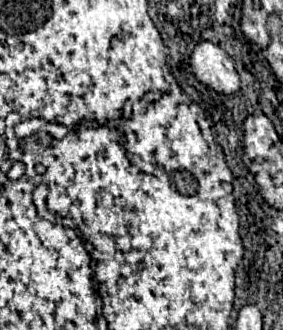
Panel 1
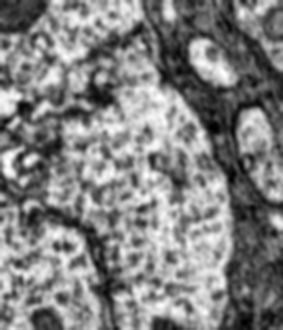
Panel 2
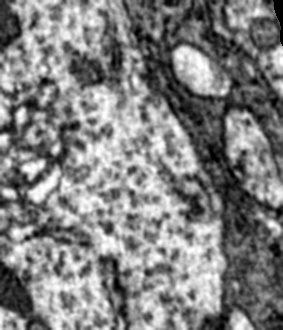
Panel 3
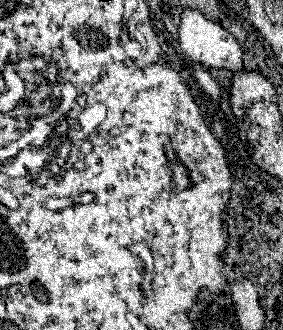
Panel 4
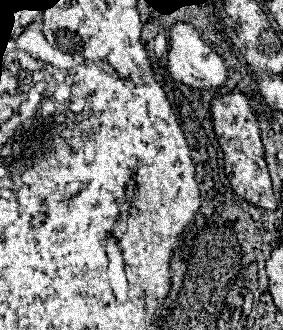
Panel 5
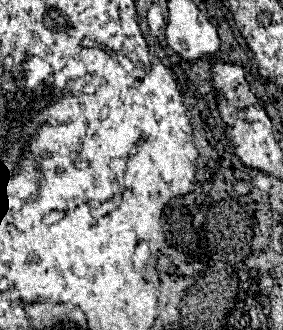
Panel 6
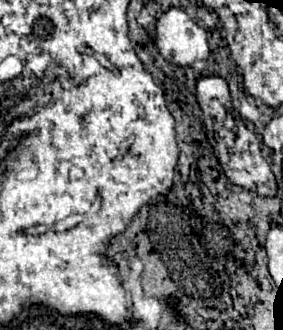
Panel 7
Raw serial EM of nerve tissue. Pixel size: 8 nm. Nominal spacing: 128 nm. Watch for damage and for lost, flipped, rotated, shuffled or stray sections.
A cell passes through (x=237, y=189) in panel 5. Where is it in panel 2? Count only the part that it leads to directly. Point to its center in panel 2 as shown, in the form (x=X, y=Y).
(x=256, y=138)

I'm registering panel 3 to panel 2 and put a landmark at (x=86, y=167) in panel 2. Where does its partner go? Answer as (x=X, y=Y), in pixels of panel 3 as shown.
(x=83, y=189)

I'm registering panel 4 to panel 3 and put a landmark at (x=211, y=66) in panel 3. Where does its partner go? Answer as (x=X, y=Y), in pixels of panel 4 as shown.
(x=227, y=43)

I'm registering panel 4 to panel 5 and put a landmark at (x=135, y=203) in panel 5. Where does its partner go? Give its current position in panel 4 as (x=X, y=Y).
(x=157, y=182)

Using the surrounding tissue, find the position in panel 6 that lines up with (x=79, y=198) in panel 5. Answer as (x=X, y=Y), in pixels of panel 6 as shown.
(x=90, y=186)

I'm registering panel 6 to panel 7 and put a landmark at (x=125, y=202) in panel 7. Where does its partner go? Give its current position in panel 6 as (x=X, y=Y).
(x=137, y=186)

